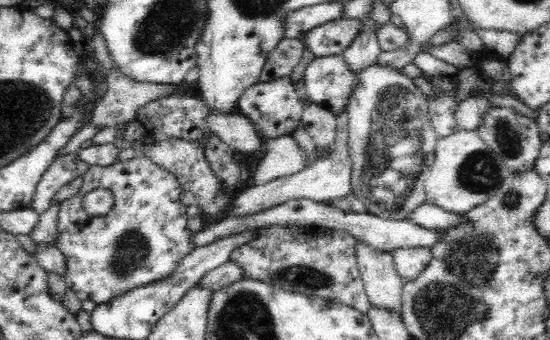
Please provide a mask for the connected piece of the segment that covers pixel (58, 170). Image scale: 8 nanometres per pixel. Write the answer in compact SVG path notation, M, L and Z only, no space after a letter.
M75 153L56 157L41 175L39 183L35 185L35 193L27 208L33 210L37 215L43 214L52 204L54 195L62 185L69 183L77 175L84 175L89 166L77 158Z

